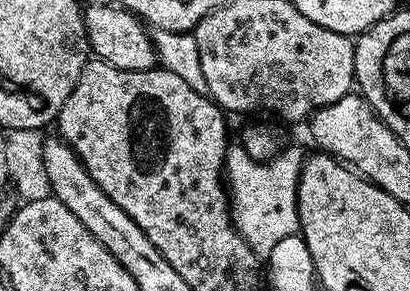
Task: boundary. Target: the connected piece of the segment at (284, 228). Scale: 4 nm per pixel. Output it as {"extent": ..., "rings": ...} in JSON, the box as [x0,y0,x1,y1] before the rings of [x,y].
{"extent":[227,149,303,259],"rings":[[[285,149],[268,163],[258,163],[244,155],[228,158],[227,192],[231,198],[233,225],[258,259],[268,258],[281,240],[298,232],[297,188],[302,164],[303,153],[297,149]]]}

